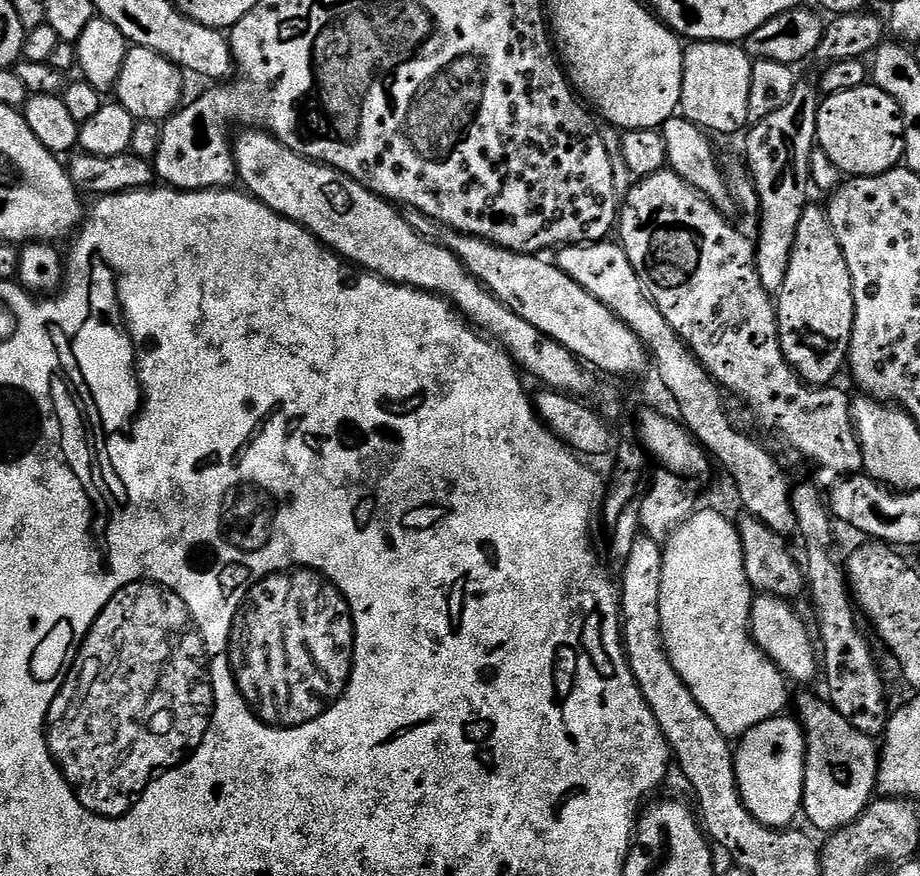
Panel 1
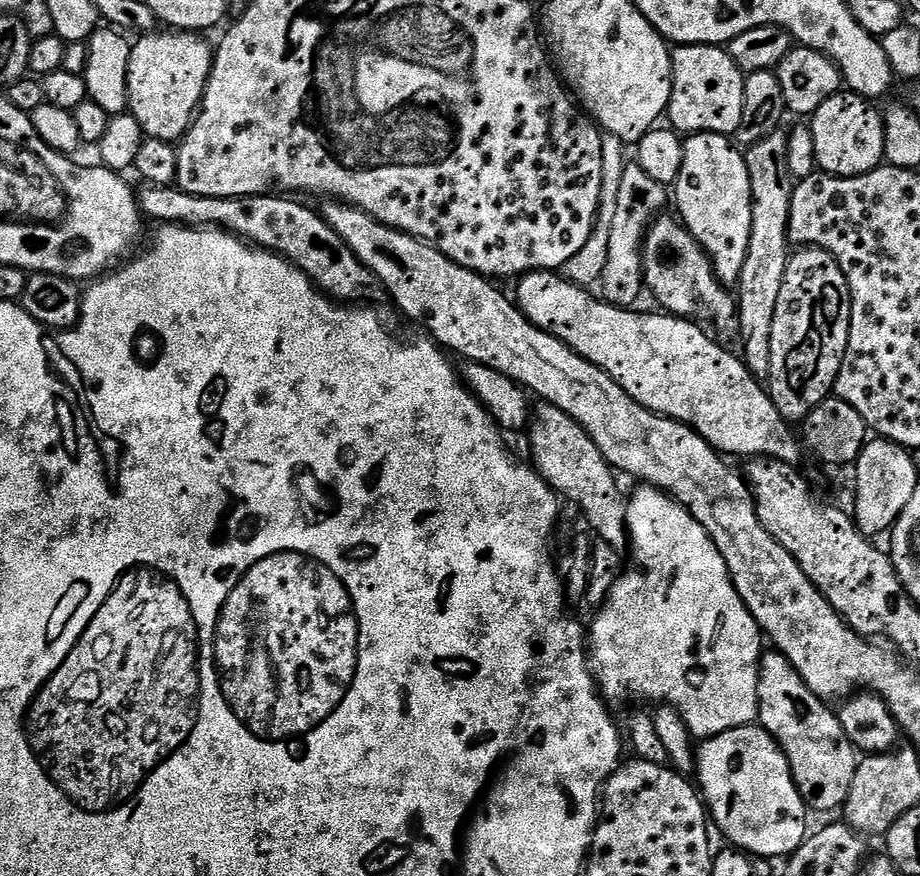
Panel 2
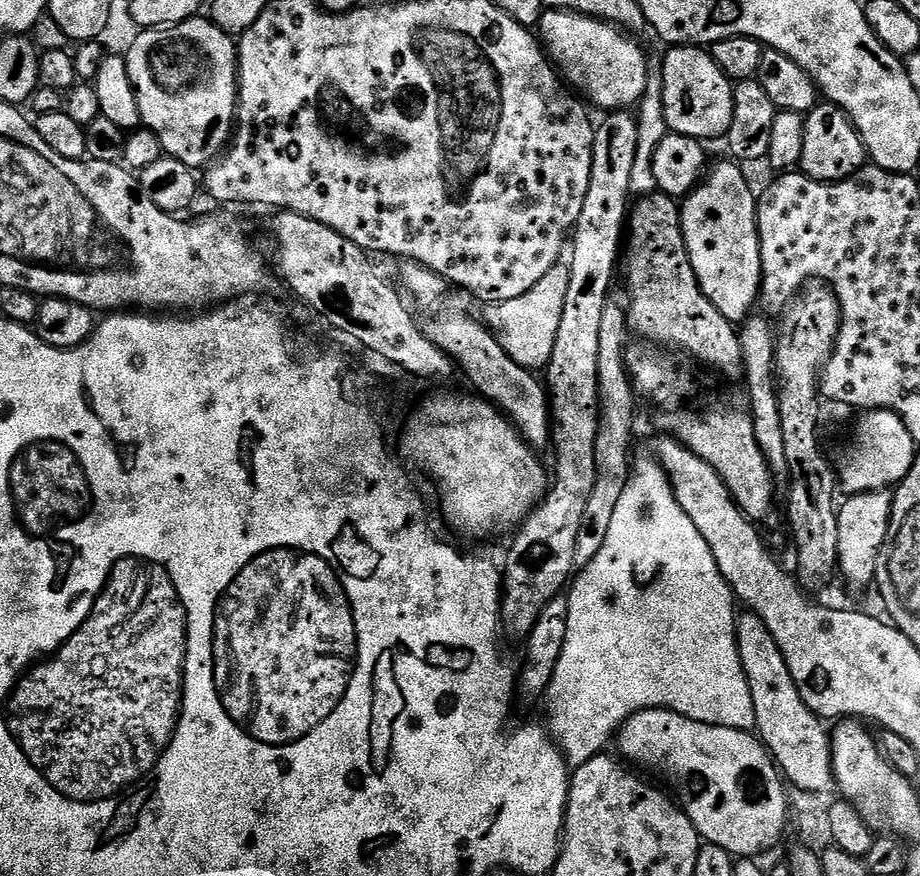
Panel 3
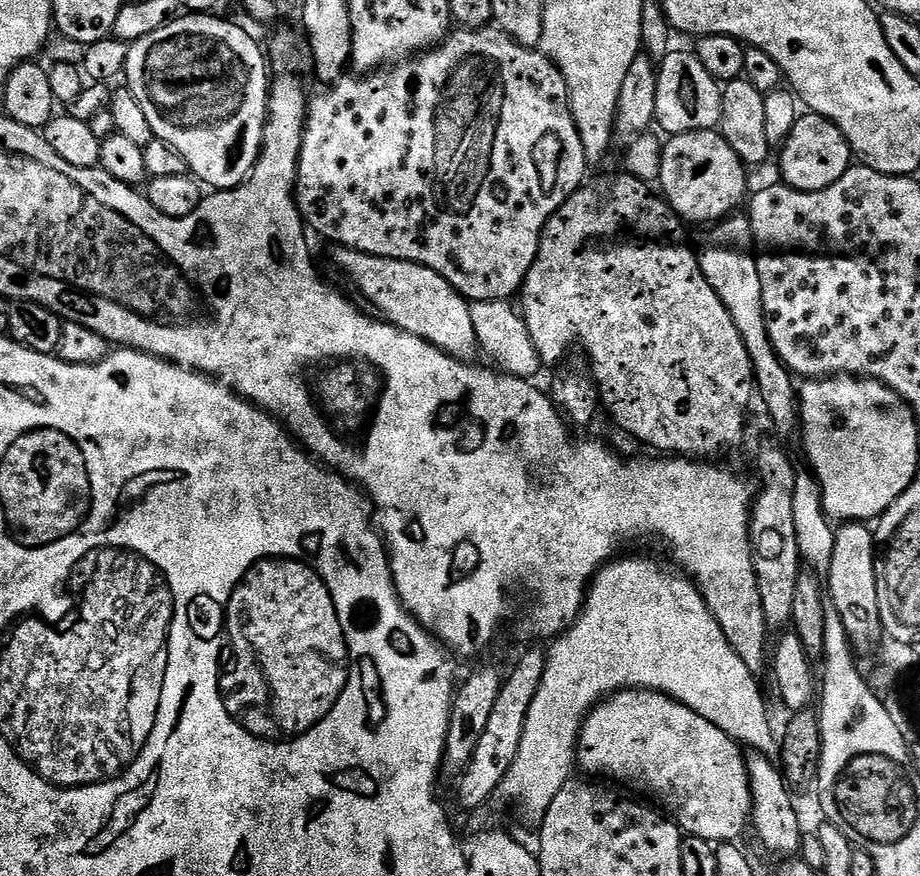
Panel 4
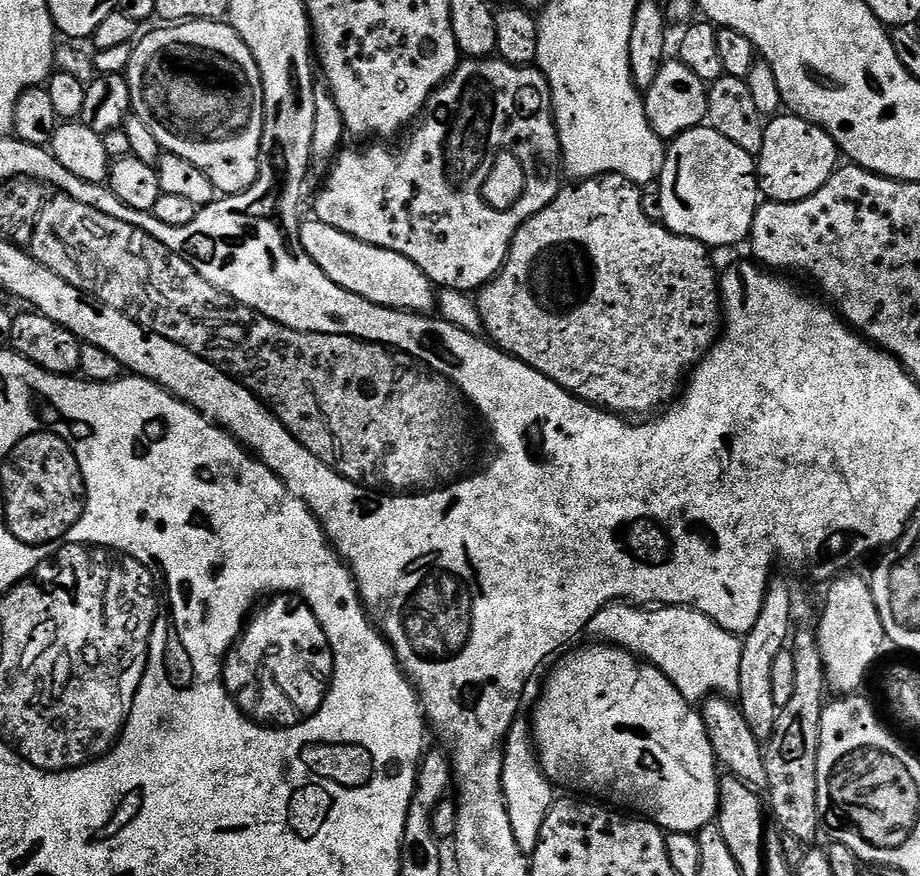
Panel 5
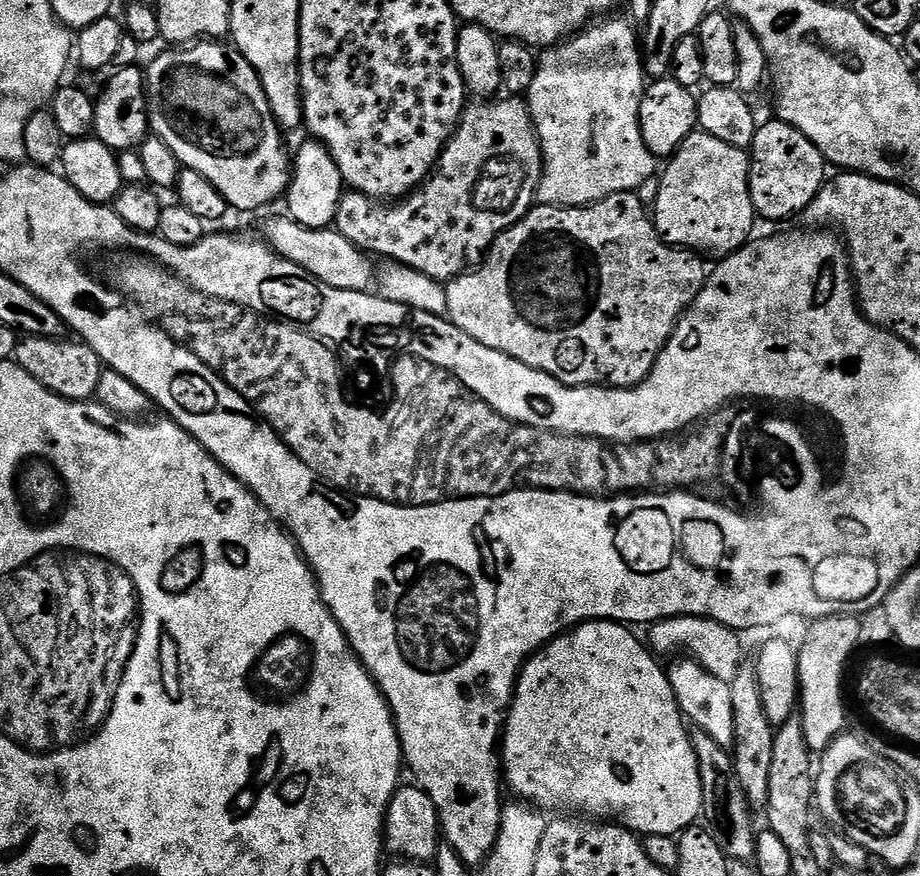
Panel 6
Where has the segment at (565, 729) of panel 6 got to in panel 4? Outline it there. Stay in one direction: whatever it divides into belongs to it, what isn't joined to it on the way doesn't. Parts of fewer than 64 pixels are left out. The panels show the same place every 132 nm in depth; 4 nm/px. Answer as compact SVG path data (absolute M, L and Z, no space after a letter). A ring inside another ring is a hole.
M625 688L623 692L611 693L607 698L601 700L585 716L584 725L580 731L580 741L576 744L576 763L581 769L584 767L592 775L589 777L600 778L596 776L612 775L614 779L621 780L622 783L629 784L632 788L644 787L657 800L655 803L671 819L675 820L685 833L713 842L739 841L741 839L739 836L743 834L744 828L746 832L749 827L752 818L752 791L750 790L744 758L745 753L742 751L741 745L737 744L735 740L731 740L722 730L718 730L718 726L714 726L714 722L706 722L706 718L702 718L697 712L690 710L684 704L679 704L671 696L665 696L662 692L649 692L646 688Z

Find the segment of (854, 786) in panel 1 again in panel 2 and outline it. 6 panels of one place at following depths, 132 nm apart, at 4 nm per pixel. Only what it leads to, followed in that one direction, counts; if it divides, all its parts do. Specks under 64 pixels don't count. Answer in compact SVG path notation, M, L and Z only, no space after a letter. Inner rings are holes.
M768 650L760 657L760 677L758 678L758 717L759 727L767 732L778 742L778 746L786 754L788 765L792 771L794 782L800 791L800 797L813 813L832 812L843 809L846 798L850 794L851 783L854 782L854 774L858 763L856 747L846 738L842 730L842 722L835 711L832 712L827 703L816 696L806 682L794 670L794 666L782 653Z

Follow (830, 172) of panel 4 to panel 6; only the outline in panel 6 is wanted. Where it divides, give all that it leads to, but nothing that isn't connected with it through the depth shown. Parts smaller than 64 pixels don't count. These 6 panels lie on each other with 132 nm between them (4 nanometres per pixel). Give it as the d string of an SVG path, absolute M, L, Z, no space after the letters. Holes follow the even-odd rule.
M772 118L769 124L761 123L754 134L754 142L750 149L750 167L748 181L750 182L750 198L756 207L757 217L768 220L788 220L791 216L799 217L805 208L810 206L812 199L819 194L826 183L826 161L823 154L806 138L806 134L790 126L785 120Z

